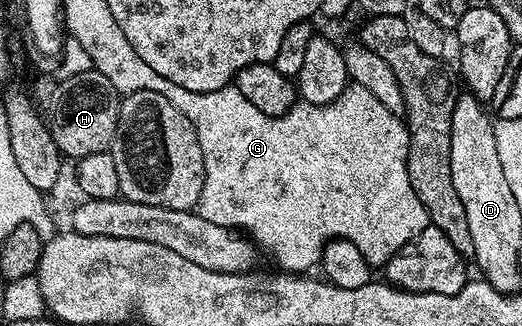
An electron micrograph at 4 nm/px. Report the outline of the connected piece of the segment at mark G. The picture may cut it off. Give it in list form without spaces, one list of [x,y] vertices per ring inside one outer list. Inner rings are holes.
[[[154,74],[153,88],[159,95],[171,99],[171,103],[175,103],[175,107],[179,107],[179,111],[183,111],[183,115],[187,115],[187,119],[191,119],[191,123],[199,135],[199,147],[203,151],[203,167],[205,168],[205,182],[199,202],[201,217],[207,219],[207,223],[219,223],[219,227],[244,231],[262,250],[270,249],[273,252],[274,259],[281,264],[278,266],[293,267],[289,265],[313,264],[316,266],[320,262],[325,245],[329,241],[341,238],[355,243],[371,266],[381,267],[385,262],[390,261],[400,249],[406,248],[414,237],[418,237],[429,226],[429,216],[423,203],[419,203],[419,195],[415,195],[415,191],[411,187],[411,179],[407,171],[410,135],[406,122],[379,103],[375,95],[367,91],[365,87],[354,83],[350,84],[343,91],[343,95],[339,95],[339,99],[326,105],[296,103],[282,117],[272,117],[259,111],[234,87],[226,87],[219,91],[207,91],[206,93],[187,91],[187,87],[179,87],[179,83],[171,83],[171,79],[163,79],[163,75]]]

